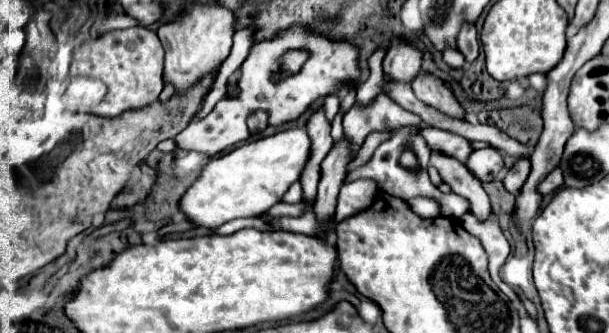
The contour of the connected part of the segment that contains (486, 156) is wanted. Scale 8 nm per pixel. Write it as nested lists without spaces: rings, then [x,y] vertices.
[[[484,147],[472,153],[472,157],[466,161],[468,169],[480,179],[480,181],[492,181],[502,177],[506,171],[504,167],[504,155],[496,147]]]

